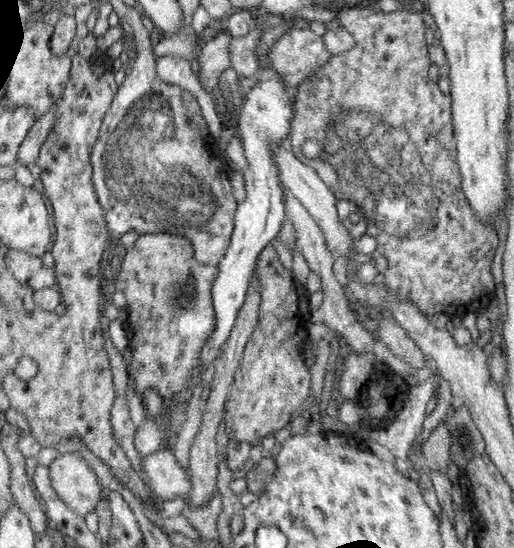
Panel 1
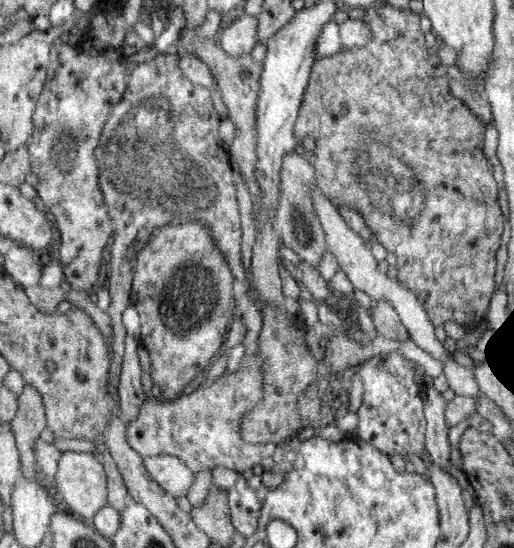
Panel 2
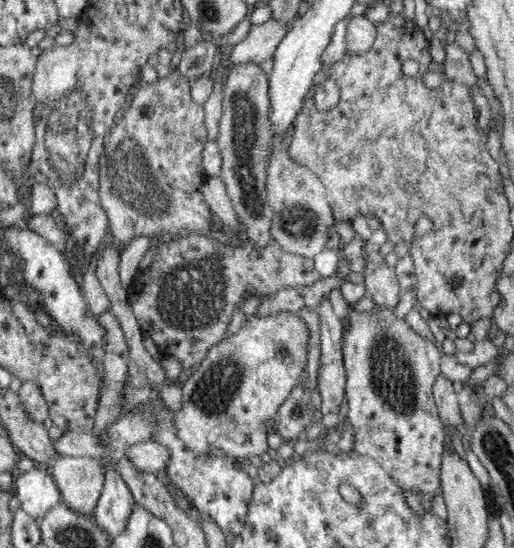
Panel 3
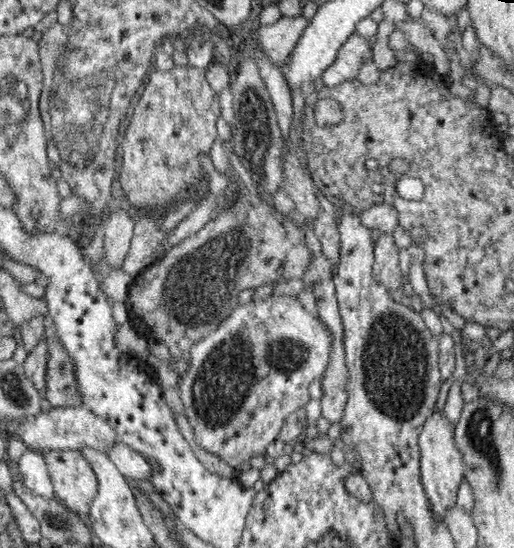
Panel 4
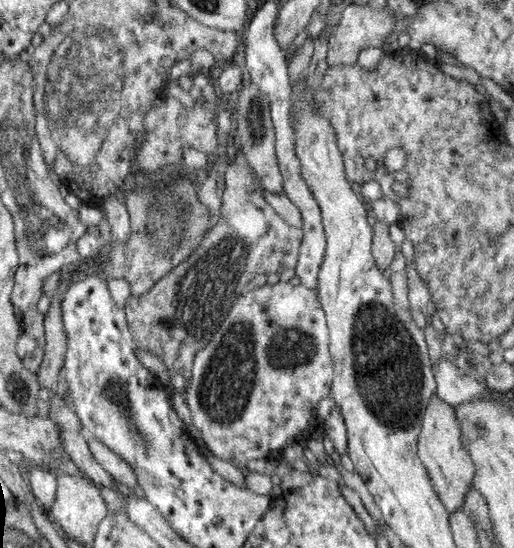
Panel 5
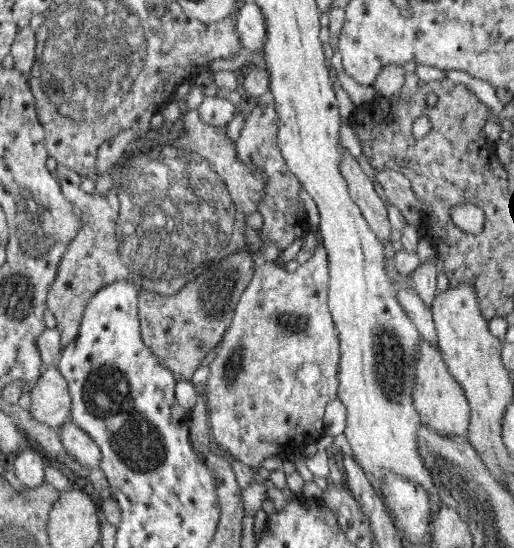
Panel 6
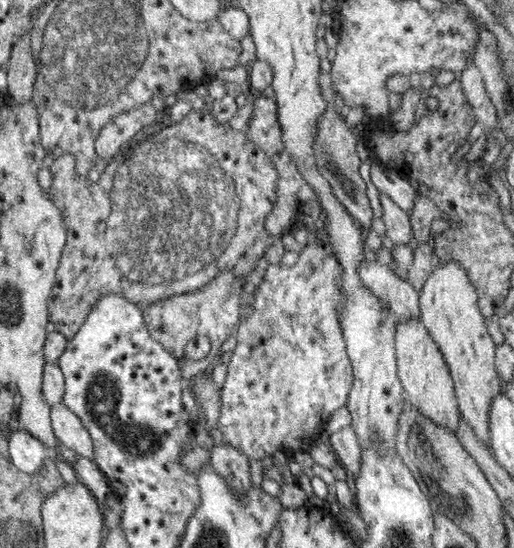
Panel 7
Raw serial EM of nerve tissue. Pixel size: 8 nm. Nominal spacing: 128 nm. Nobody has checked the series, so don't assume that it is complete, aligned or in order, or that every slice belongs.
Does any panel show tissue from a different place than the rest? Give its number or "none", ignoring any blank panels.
none

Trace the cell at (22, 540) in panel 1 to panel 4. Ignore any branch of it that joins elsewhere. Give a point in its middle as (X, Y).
(31, 466)

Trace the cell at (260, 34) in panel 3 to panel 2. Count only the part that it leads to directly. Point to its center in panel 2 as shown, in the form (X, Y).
(239, 39)

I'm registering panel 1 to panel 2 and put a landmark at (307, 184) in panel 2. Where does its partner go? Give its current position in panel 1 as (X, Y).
(313, 187)

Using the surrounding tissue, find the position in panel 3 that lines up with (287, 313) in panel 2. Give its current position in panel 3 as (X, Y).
(282, 308)

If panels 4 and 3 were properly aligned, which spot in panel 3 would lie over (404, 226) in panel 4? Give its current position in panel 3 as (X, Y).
(403, 228)

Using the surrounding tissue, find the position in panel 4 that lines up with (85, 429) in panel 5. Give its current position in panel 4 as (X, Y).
(78, 413)

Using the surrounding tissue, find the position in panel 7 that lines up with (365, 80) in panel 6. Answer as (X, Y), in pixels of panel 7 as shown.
(362, 83)

